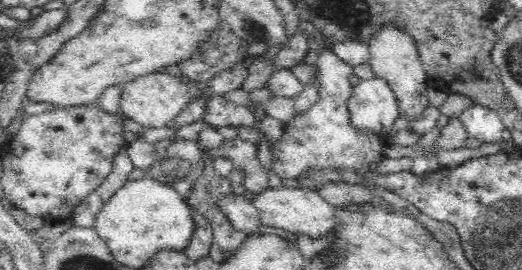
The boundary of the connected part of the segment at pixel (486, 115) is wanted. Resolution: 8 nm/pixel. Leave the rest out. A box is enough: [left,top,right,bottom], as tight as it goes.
[459,105,505,143]

